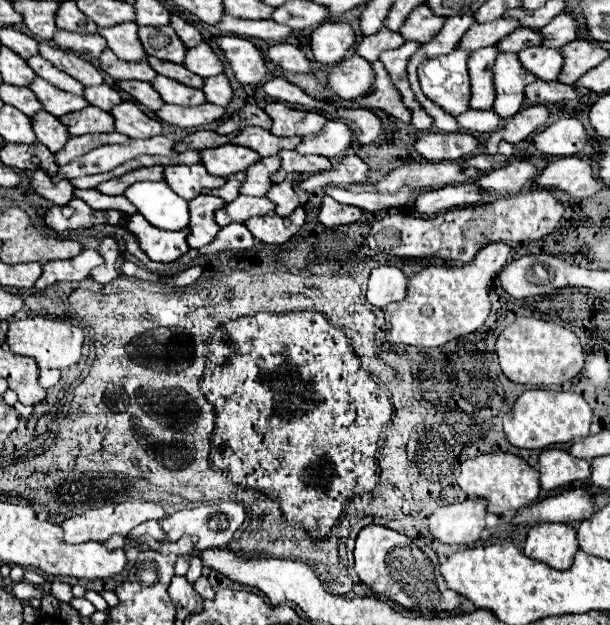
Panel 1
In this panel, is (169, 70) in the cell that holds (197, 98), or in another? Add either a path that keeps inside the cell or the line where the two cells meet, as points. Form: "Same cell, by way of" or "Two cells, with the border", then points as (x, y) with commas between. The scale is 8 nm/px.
Two cells, with the border (157, 75), (166, 76), (166, 78), (170, 78), (170, 80), (176, 80), (176, 82), (181, 82), (182, 84), (185, 84), (187, 87), (201, 89)

